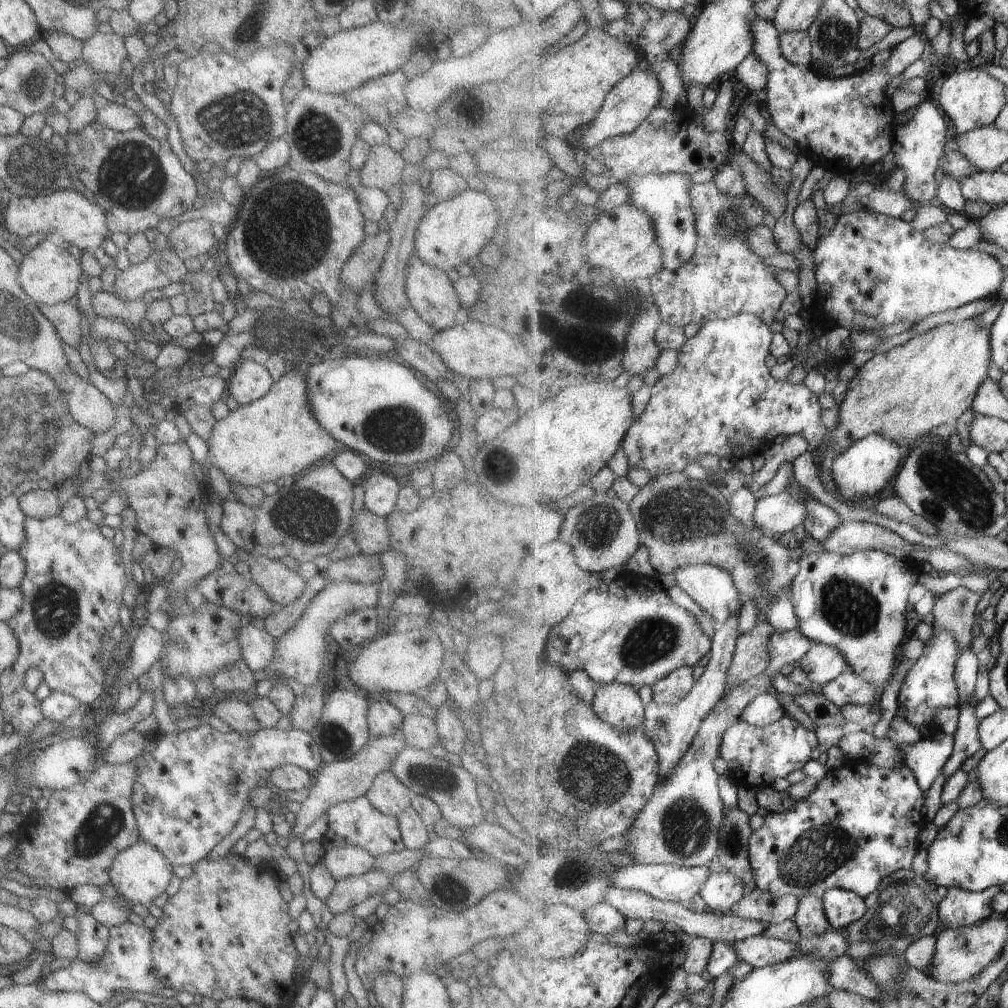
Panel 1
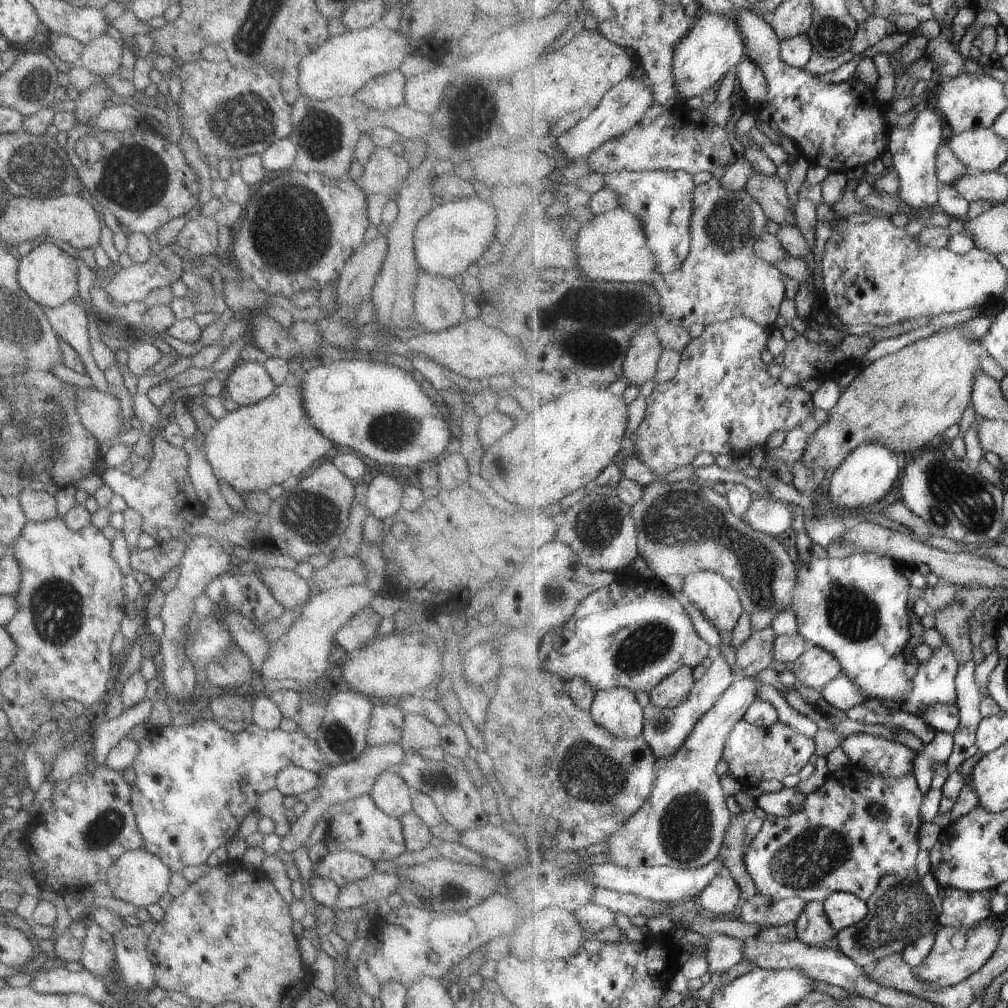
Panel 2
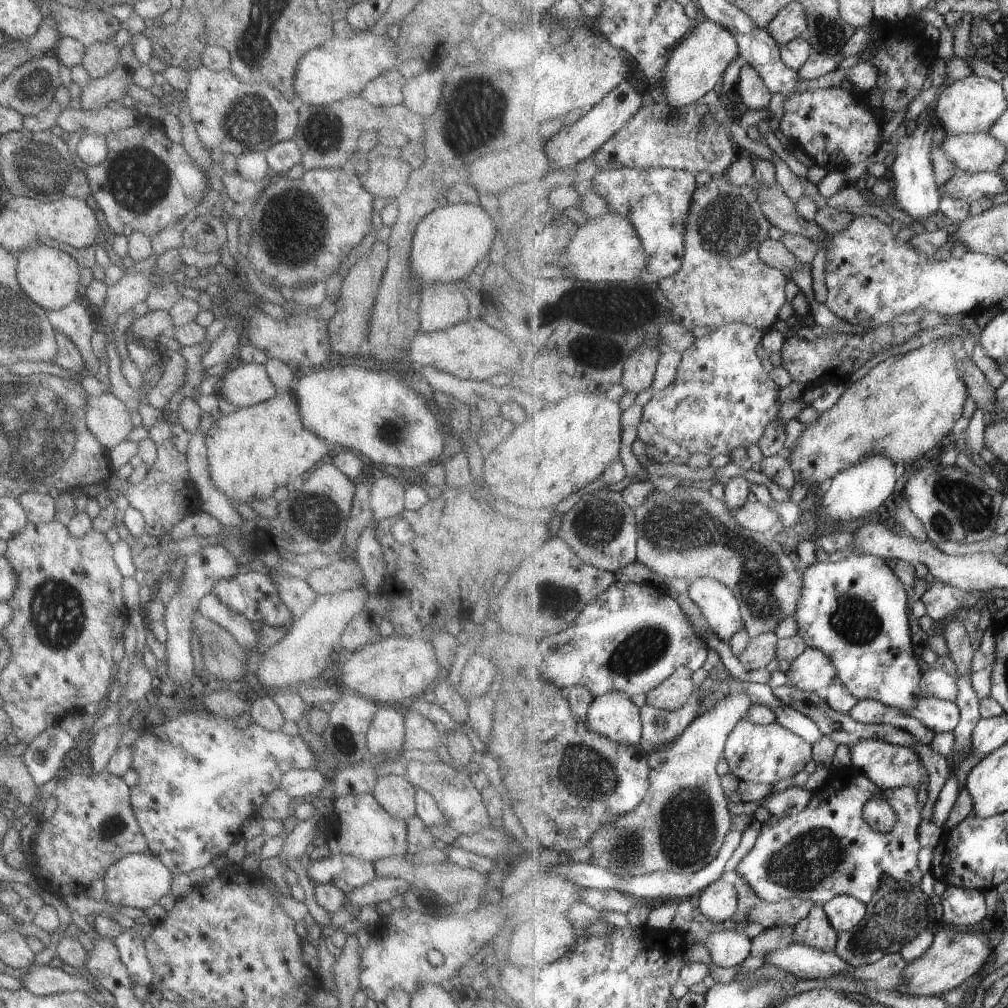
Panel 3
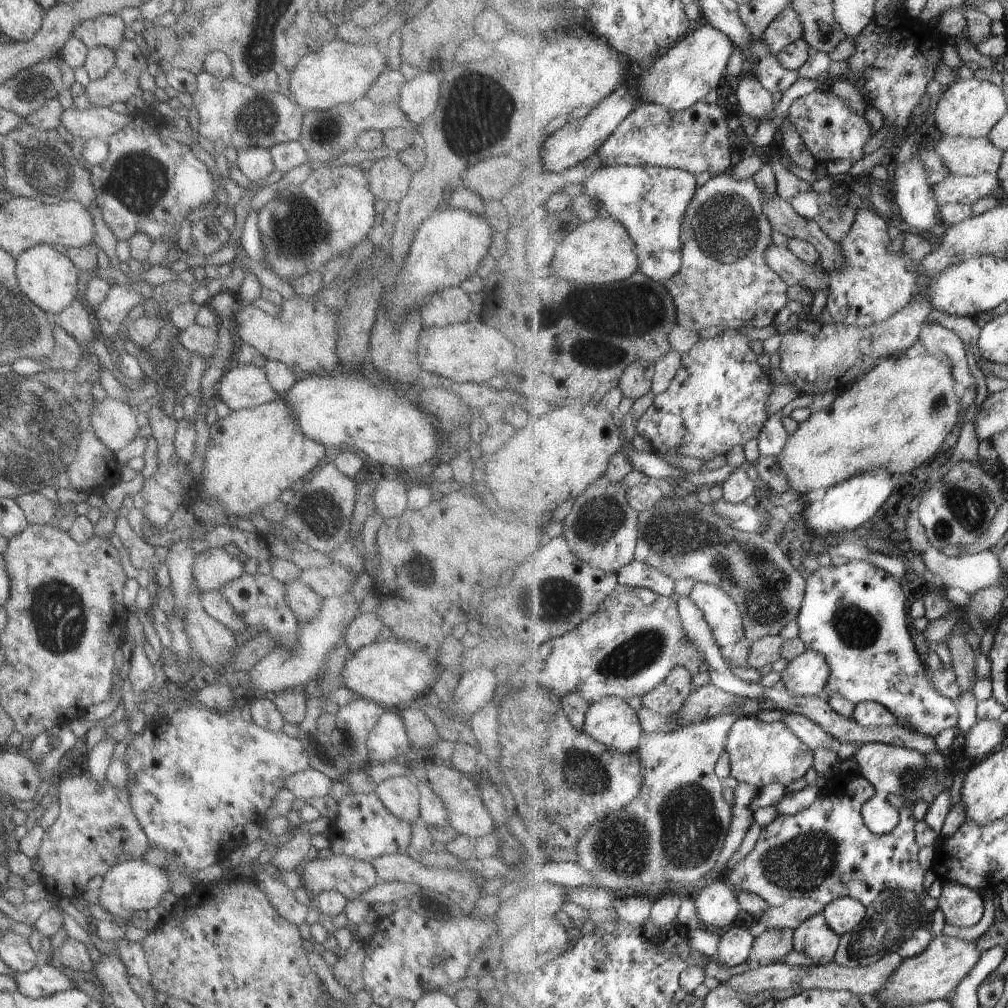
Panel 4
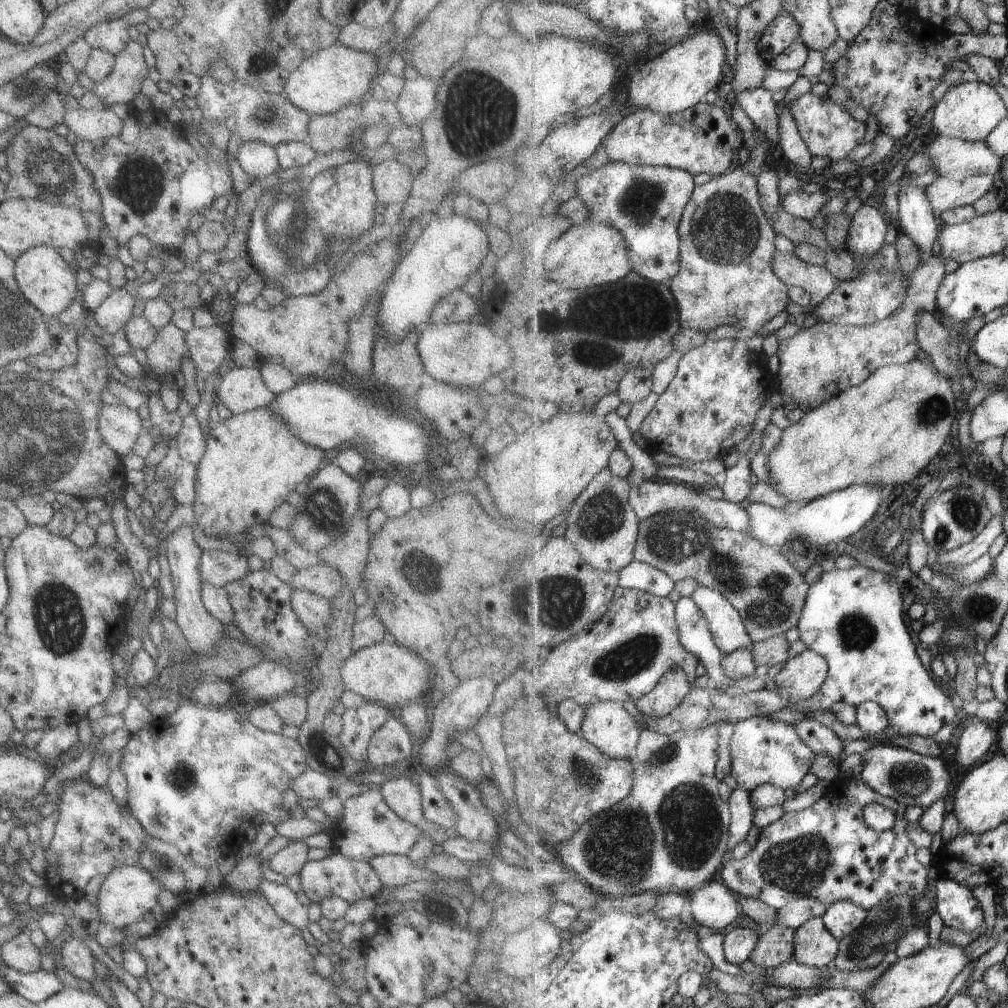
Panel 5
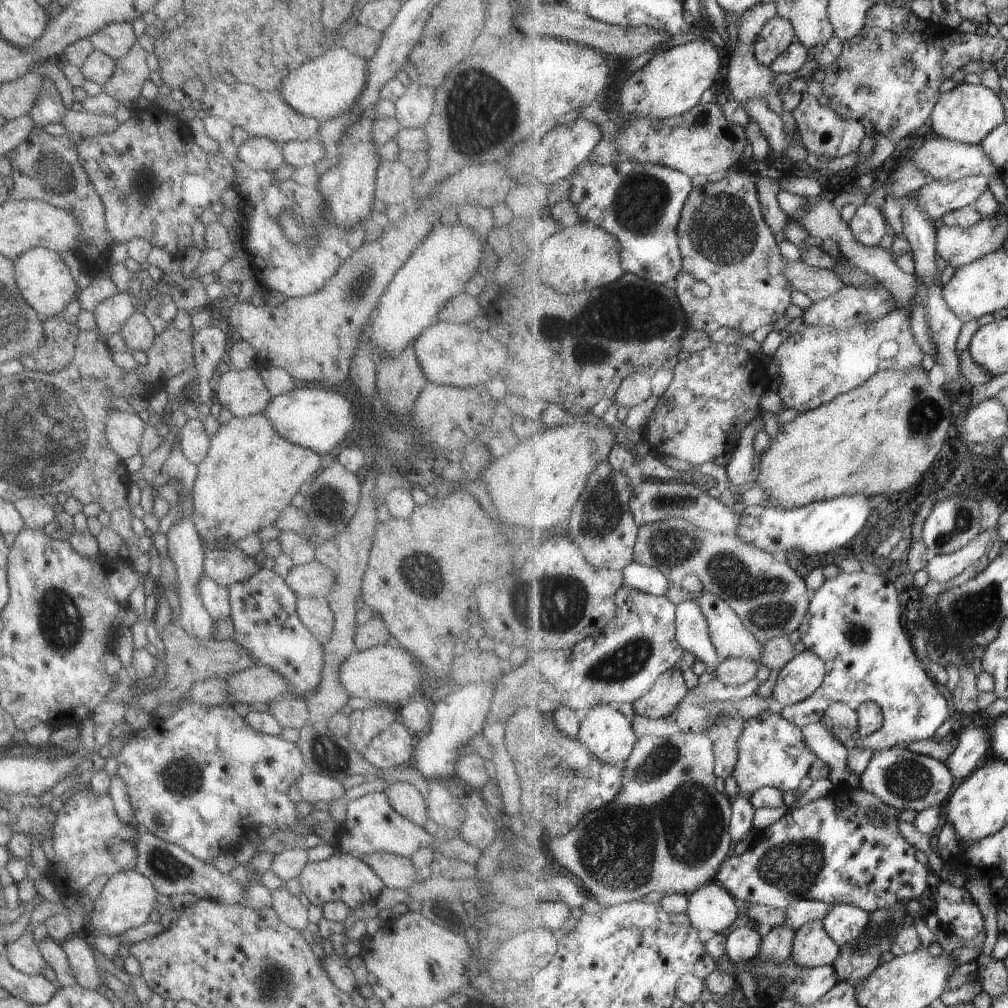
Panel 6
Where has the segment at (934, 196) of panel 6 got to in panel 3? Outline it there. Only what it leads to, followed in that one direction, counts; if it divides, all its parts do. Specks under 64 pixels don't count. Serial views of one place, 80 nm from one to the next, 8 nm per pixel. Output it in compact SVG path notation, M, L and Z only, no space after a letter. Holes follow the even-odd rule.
M959 171L949 182L940 185L942 198L961 199L969 204L980 198L993 198L1005 191L1007 192L1005 179L999 173L989 171L975 174Z

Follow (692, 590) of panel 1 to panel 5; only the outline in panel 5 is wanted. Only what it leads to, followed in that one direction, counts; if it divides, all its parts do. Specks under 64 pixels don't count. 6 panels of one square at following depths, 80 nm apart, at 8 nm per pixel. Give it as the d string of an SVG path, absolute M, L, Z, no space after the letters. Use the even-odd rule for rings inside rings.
M699 585L691 595L703 611L713 633L716 645L725 656L739 649L751 649L755 644L742 614L722 592Z

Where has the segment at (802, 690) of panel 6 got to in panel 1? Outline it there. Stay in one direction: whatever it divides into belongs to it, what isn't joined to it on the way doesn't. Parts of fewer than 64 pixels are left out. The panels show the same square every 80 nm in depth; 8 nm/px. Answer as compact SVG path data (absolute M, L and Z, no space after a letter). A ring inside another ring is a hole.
M815 643L799 663L806 673L807 681L821 686L850 668L839 649L821 643Z

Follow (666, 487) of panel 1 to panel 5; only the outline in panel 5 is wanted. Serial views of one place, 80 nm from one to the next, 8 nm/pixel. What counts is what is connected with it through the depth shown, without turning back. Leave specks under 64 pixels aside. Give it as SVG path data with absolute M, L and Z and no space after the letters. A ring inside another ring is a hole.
M687 511L642 520L634 557L666 572L674 581L693 578L703 587L722 592L742 614L755 643L797 627L810 592L805 578L777 550L749 533L720 529Z

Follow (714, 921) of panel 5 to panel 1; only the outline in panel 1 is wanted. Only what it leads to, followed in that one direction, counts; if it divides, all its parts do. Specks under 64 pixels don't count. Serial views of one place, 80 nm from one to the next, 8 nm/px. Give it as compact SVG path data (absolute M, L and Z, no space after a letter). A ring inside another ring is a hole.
M723 870L721 873L712 873L701 889L700 896L704 906L711 912L718 914L730 913L733 906L746 895L746 884L736 874Z

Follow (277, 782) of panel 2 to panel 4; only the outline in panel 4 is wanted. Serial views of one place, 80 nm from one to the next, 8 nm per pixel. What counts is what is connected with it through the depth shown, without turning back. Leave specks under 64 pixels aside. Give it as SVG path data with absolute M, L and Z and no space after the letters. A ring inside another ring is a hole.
M308 766L305 770L290 774L283 781L283 788L287 788L295 799L302 798L305 801L315 796L325 796L333 783L322 772Z

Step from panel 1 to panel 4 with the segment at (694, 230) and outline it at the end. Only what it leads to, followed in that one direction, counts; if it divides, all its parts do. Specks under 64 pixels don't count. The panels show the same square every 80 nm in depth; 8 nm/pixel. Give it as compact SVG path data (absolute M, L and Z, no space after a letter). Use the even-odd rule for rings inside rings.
M604 165L584 182L580 191L596 202L599 217L616 218L626 226L638 246L639 270L653 280L665 282L683 268L682 224L697 189L695 175L683 169Z

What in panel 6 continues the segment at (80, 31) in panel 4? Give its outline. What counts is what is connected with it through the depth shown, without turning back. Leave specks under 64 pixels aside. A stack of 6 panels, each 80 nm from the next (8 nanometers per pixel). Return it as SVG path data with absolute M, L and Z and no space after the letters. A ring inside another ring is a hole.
M129 21L103 25L87 38L92 42L92 47L96 51L106 54L114 61L121 58L137 41Z

